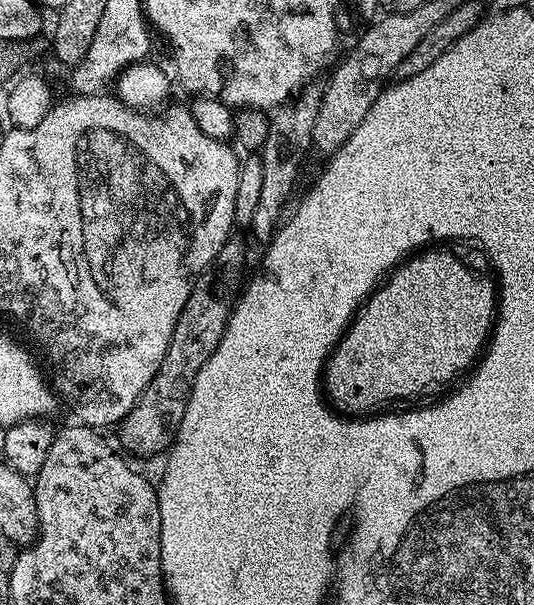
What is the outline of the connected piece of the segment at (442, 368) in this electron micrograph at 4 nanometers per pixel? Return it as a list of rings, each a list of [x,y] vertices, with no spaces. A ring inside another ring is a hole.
[[[432,250],[405,259],[368,297],[367,307],[388,308],[388,312],[361,311],[340,337],[340,343],[333,348],[324,365],[322,388],[337,413],[368,414],[383,409],[380,407],[391,400],[420,396],[439,384],[450,383],[455,376],[463,377],[477,363],[494,327],[497,289],[493,281],[491,284],[478,273],[471,272],[458,257],[448,252],[428,251]]]

